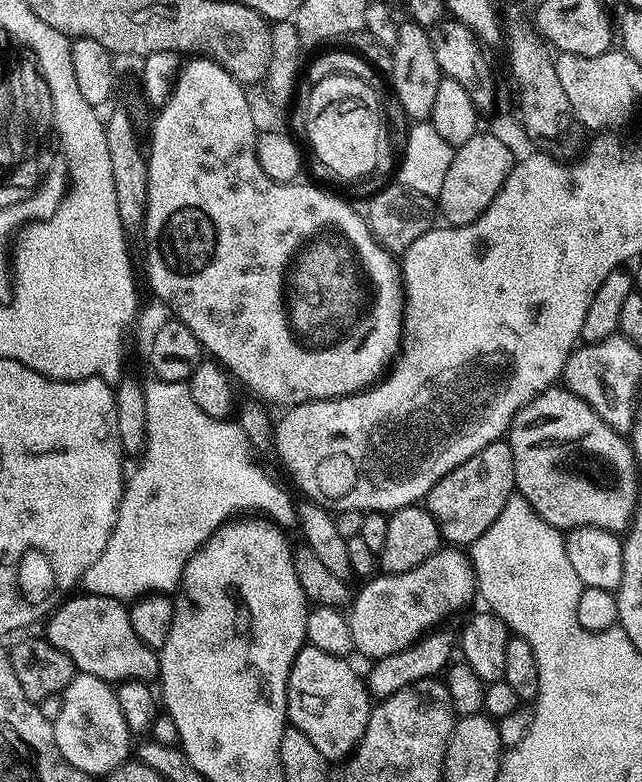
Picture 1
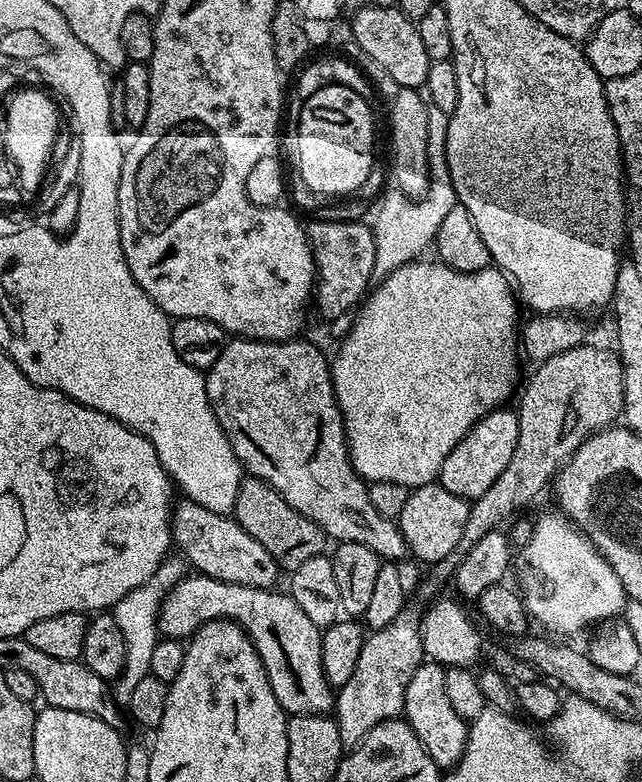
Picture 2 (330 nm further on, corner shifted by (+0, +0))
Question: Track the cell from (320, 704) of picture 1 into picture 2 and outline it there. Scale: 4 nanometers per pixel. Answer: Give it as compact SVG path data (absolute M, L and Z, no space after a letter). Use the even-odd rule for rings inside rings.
M199 574L185 575L160 606L158 632L164 638L188 638L203 624L221 618L239 622L251 636L270 678L270 690L274 690L274 698L278 698L285 713L323 716L333 711L334 689L322 666L322 629L306 618L302 606L291 595L283 596L280 590L247 588Z

